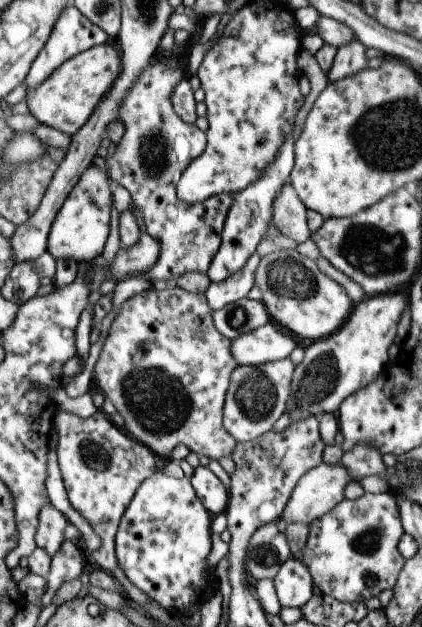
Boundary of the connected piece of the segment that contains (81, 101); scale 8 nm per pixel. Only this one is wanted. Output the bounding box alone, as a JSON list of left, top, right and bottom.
[25,40,120,136]

